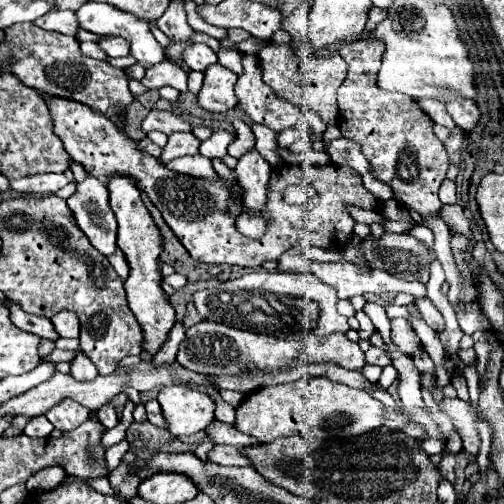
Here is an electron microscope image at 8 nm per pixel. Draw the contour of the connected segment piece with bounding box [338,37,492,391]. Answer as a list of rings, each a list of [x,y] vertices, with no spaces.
[[[370,37],[344,43],[340,47],[340,57],[344,57],[348,65],[348,75],[344,83],[338,89],[338,109],[340,109],[340,121],[338,127],[342,131],[342,137],[358,143],[362,147],[364,157],[370,163],[372,175],[388,183],[394,191],[394,199],[426,217],[426,225],[434,233],[434,247],[438,253],[438,259],[446,271],[446,281],[450,285],[448,301],[452,303],[458,323],[464,333],[468,333],[474,339],[474,349],[478,353],[476,369],[480,375],[480,391],[486,385],[486,369],[490,365],[490,353],[492,343],[488,339],[488,329],[480,323],[480,309],[478,301],[472,301],[470,305],[460,299],[462,295],[462,277],[458,275],[458,267],[454,263],[452,251],[450,251],[450,229],[436,217],[440,211],[440,199],[438,199],[438,187],[442,179],[446,177],[448,169],[448,155],[442,145],[442,141],[432,131],[430,117],[418,107],[418,103],[412,97],[404,97],[402,93],[384,93],[376,89],[376,73],[380,69],[380,43],[372,41]]]

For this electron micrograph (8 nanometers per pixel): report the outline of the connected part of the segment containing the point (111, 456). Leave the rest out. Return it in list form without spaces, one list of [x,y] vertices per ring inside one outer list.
[[[120,441],[118,445],[114,445],[114,447],[110,447],[106,451],[106,467],[110,469],[108,473],[112,473],[120,465],[120,461],[122,461],[122,457],[124,457],[126,451],[128,451],[128,443],[126,441]]]

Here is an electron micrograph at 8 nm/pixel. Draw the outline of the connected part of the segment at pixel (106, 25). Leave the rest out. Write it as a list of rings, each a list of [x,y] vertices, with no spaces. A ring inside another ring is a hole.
[[[88,1],[80,9],[76,9],[76,19],[78,19],[78,25],[82,29],[90,31],[90,33],[96,33],[96,35],[118,35],[118,37],[124,37],[130,43],[130,55],[136,59],[136,64],[124,70],[128,78],[140,81],[145,75],[146,67],[164,61],[164,49],[152,37],[152,33],[150,33],[152,23],[148,23],[148,21],[140,21],[140,19],[132,17],[130,13],[114,9],[108,3],[96,3],[96,1]]]

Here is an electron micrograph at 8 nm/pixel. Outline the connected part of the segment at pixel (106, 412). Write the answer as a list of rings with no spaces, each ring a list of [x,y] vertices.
[[[102,405],[100,411],[98,411],[98,421],[100,421],[106,429],[116,427],[116,425],[118,425],[118,417],[116,417],[114,407],[110,407],[110,405]]]

